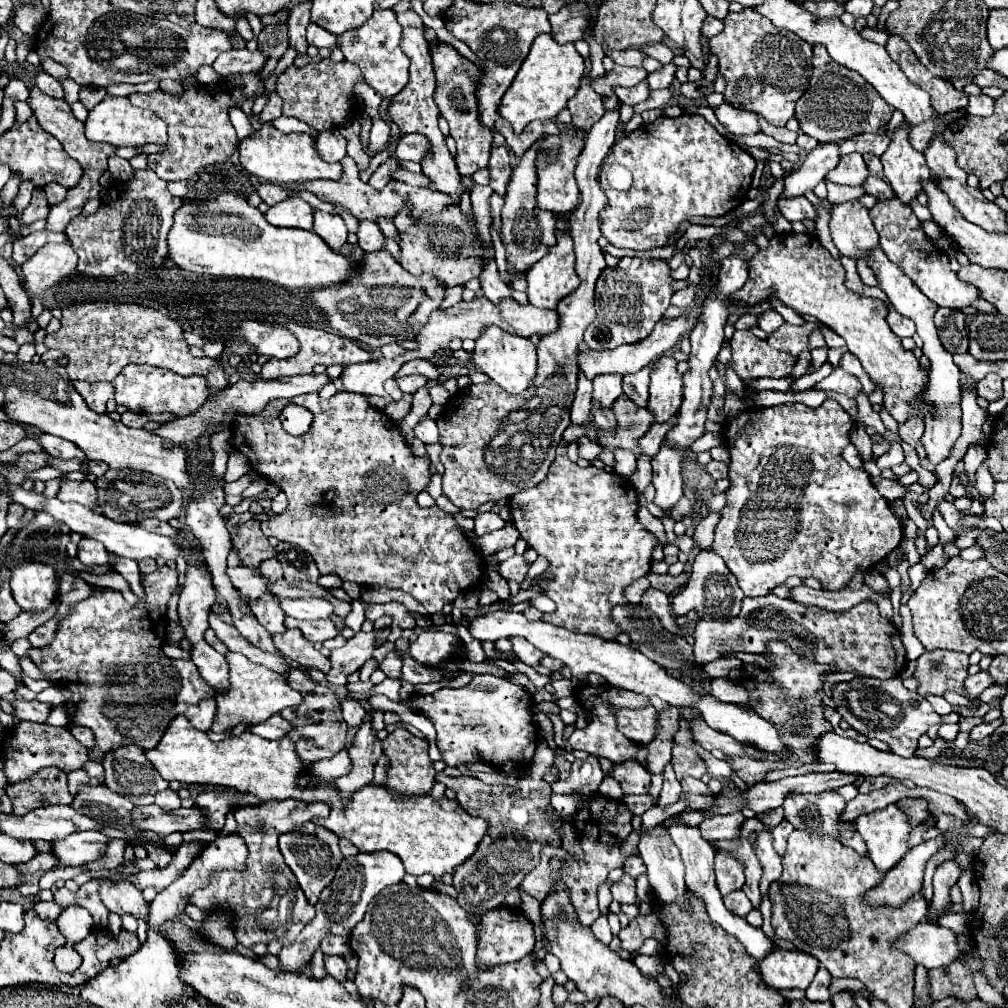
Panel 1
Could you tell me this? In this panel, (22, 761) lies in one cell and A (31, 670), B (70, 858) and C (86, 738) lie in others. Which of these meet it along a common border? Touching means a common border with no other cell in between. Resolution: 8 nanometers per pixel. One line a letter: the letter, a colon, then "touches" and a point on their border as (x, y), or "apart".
A: apart
B: apart
C: touches (76, 738)

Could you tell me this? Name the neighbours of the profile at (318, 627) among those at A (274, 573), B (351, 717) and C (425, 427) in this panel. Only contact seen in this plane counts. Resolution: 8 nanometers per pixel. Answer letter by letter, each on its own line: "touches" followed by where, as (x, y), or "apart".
A: apart
B: apart
C: apart

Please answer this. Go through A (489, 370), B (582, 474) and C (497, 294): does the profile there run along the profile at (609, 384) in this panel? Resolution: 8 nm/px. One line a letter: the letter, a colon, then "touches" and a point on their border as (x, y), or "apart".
A: apart
B: apart
C: apart

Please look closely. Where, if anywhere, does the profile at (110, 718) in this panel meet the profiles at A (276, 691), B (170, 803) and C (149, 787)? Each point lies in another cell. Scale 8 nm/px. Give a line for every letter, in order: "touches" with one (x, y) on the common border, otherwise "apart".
A: touches (215, 711)
B: apart
C: touches (121, 747)

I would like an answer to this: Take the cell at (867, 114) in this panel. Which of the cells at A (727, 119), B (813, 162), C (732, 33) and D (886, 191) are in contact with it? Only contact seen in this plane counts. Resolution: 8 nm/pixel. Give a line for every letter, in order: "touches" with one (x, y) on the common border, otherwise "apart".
A: apart
B: touches (828, 142)
C: touches (809, 82)
D: apart

